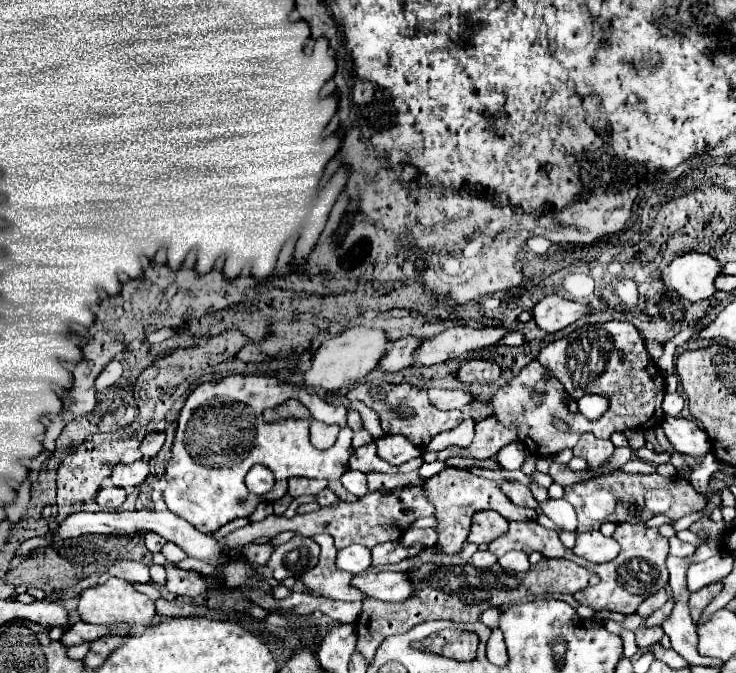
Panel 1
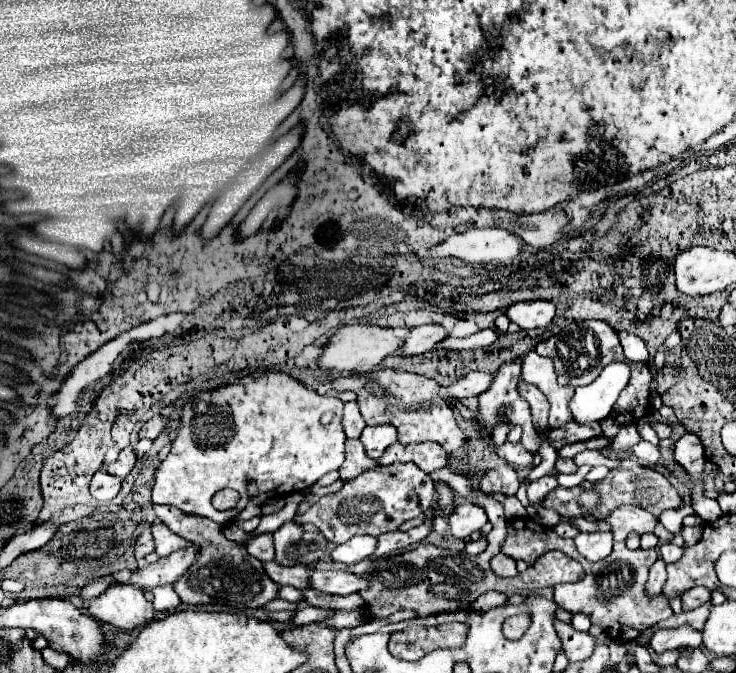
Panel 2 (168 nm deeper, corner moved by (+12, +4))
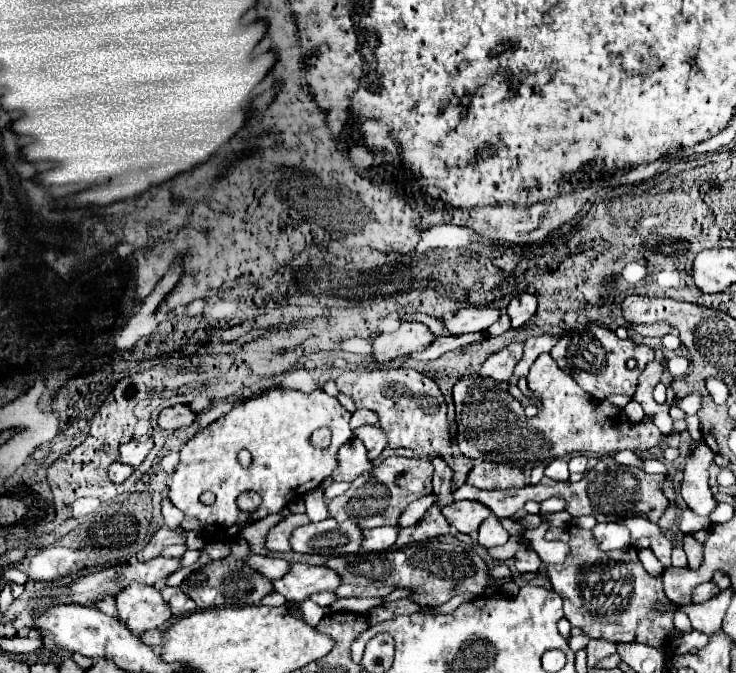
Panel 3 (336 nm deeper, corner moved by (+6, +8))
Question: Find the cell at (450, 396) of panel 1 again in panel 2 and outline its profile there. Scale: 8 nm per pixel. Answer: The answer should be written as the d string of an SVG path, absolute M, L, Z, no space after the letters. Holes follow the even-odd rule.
M472 372L472 374L466 374L456 384L446 386L446 400L460 402L460 400L466 400L470 396L478 396L484 390L488 390L490 382L492 382L492 374L488 374L488 372Z

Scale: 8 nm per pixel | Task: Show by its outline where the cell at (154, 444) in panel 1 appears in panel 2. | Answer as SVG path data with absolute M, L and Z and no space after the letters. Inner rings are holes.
M154 416L152 420L148 420L148 422L140 428L138 438L140 438L140 440L144 440L144 438L154 440L154 438L162 432L162 428L166 426L166 422L168 422L168 418L166 418L166 416Z

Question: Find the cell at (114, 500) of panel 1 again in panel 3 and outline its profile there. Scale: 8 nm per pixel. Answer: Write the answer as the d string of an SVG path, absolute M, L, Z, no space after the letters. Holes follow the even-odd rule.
M114 462L114 464L110 464L110 468L108 468L108 476L110 476L110 480L112 480L114 484L122 484L132 472L134 472L134 468L128 466L128 464L122 464L122 462Z

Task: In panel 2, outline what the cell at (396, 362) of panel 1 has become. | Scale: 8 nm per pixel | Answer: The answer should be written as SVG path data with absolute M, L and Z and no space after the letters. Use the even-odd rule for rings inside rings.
M418 326L412 328L404 340L404 344L398 348L402 356L414 356L424 354L432 350L440 340L446 338L446 330L442 326Z

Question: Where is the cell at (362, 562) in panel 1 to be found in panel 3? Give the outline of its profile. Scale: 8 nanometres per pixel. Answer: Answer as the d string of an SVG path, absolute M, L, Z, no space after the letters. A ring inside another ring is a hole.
M382 526L382 528L366 530L362 550L366 550L366 552L388 550L390 546L394 546L394 542L398 538L398 532L400 532L400 526Z

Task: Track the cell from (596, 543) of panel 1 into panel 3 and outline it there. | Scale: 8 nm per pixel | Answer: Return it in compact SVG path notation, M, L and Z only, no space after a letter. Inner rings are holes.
M618 522L596 524L596 528L592 532L594 532L594 538L598 540L598 546L606 548L606 550L626 548L626 546L632 544L628 528L624 524L618 524Z

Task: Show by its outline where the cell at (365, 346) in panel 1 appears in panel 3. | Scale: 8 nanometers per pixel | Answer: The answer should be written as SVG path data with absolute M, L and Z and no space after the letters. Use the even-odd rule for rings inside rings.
M404 322L396 332L382 334L374 340L374 358L376 362L388 362L398 356L408 356L428 348L436 336L428 326L418 322Z

